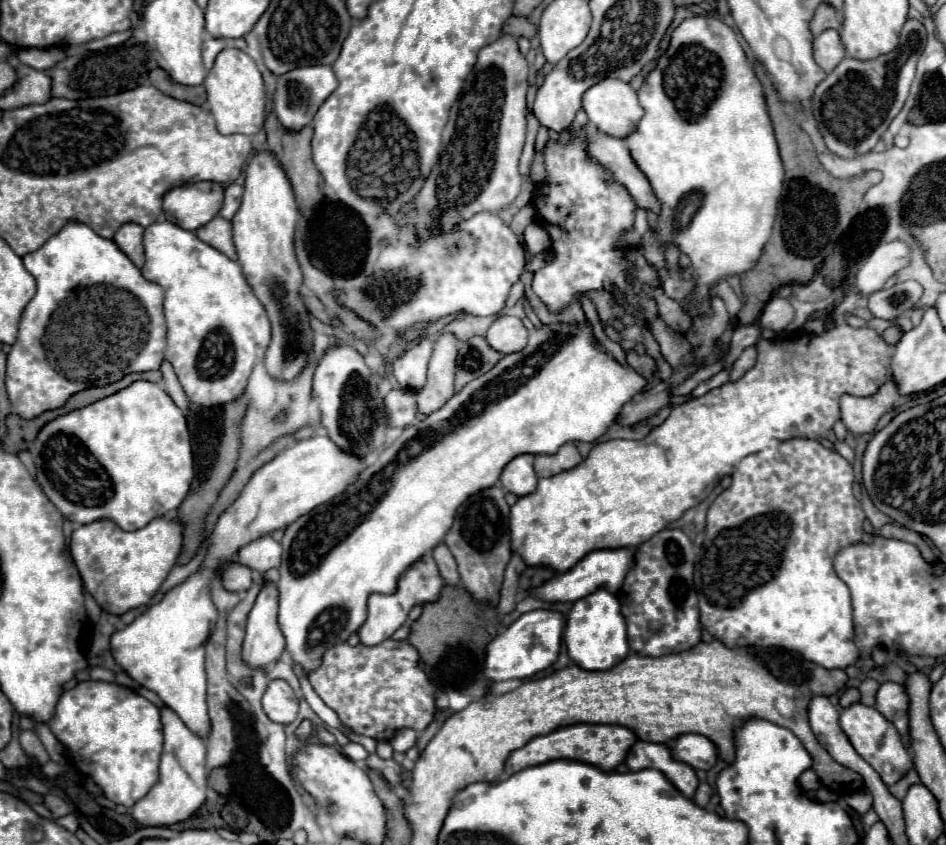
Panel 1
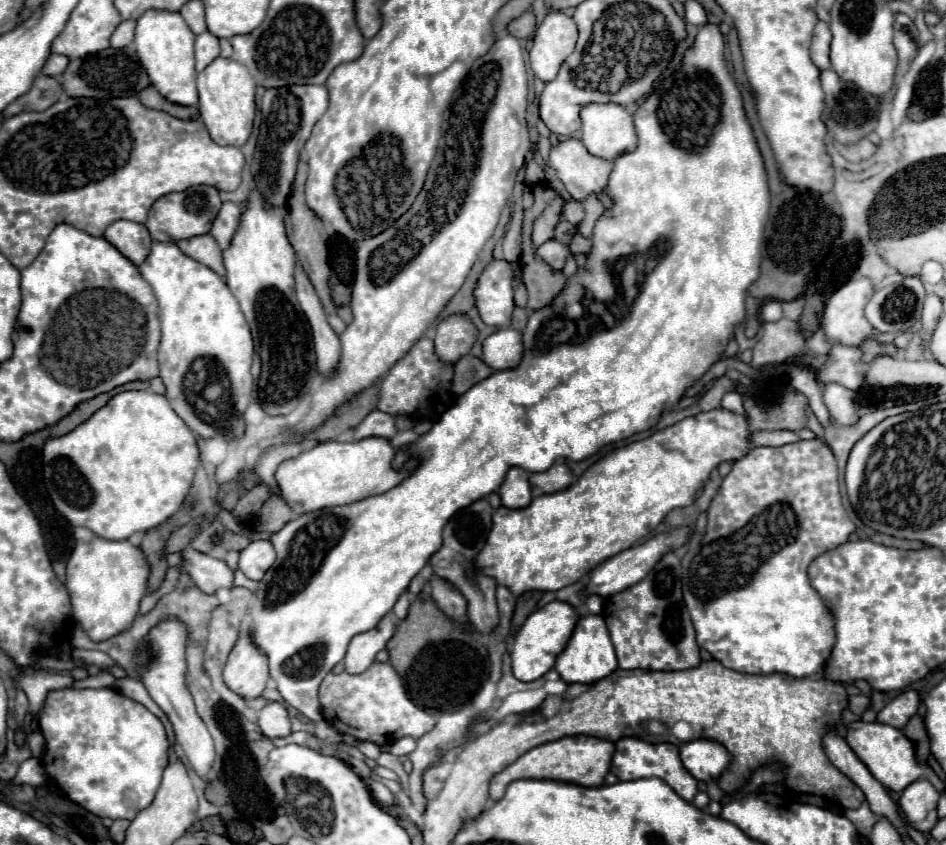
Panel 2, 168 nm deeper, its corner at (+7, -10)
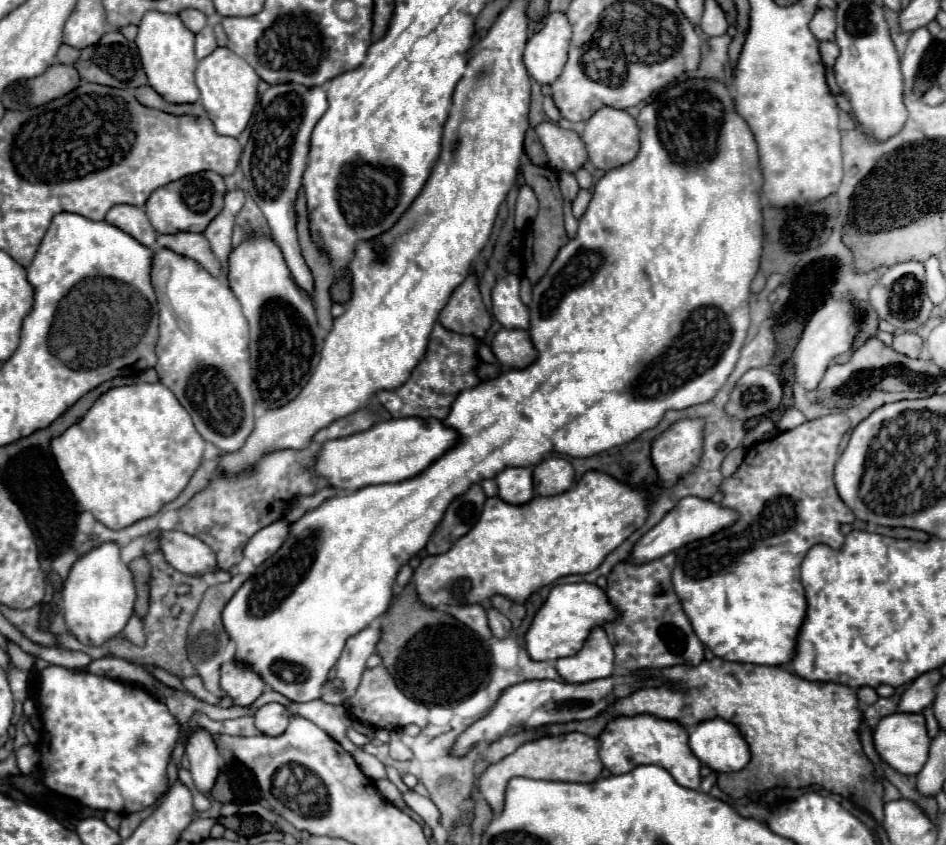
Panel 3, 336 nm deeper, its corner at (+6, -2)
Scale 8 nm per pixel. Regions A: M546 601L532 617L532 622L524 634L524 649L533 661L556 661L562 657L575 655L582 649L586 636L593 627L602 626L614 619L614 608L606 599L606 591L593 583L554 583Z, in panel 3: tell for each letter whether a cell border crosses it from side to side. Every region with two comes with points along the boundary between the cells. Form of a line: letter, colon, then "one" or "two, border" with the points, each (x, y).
A: one

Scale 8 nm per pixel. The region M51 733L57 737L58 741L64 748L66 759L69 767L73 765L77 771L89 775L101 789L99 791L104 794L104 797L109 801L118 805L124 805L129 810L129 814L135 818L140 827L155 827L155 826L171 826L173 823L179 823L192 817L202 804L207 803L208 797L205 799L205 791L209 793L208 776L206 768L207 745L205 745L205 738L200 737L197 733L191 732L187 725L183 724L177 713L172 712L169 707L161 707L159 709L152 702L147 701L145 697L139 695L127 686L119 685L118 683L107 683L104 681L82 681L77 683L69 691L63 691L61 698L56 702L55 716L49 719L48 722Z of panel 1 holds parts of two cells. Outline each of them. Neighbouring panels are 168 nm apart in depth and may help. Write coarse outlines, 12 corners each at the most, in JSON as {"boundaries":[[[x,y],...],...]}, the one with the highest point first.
{"boundaries":[[[116,682],[63,691],[67,765],[130,810],[157,783],[160,709]],[[161,707],[159,779],[129,814],[140,827],[192,817],[209,793],[205,738]]]}

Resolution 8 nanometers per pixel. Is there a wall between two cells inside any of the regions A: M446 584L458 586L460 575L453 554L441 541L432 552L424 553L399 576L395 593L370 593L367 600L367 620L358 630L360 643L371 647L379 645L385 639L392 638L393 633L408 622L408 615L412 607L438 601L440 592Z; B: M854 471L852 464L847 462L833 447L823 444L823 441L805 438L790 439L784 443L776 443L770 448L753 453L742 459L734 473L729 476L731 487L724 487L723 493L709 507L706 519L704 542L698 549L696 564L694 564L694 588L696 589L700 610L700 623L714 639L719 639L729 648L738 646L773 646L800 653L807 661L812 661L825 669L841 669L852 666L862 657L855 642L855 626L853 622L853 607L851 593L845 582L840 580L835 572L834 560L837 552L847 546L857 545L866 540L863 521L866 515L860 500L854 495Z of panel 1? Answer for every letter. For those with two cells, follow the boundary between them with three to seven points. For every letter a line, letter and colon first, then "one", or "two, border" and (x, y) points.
A: two, border (432, 552), (432, 557), (439, 574), (446, 583)
B: one

